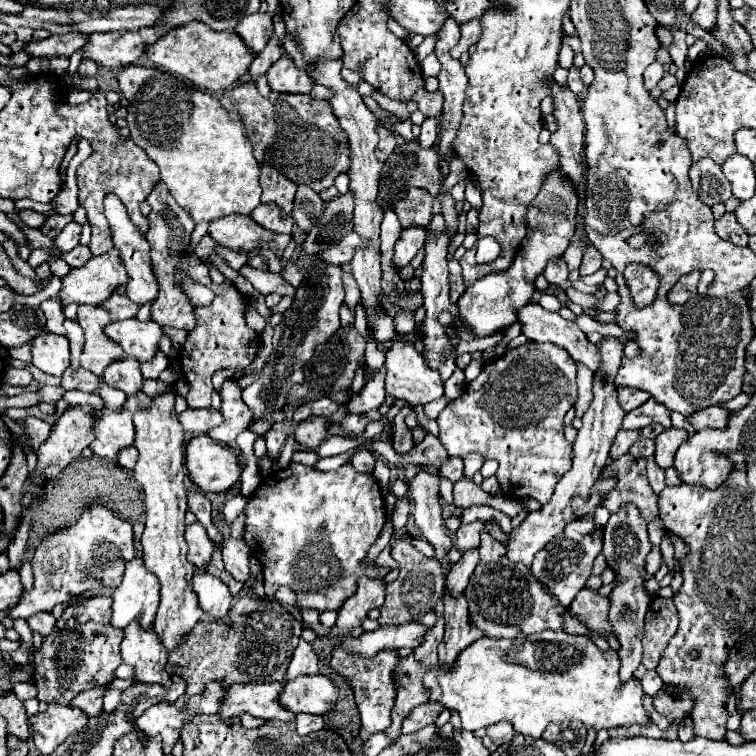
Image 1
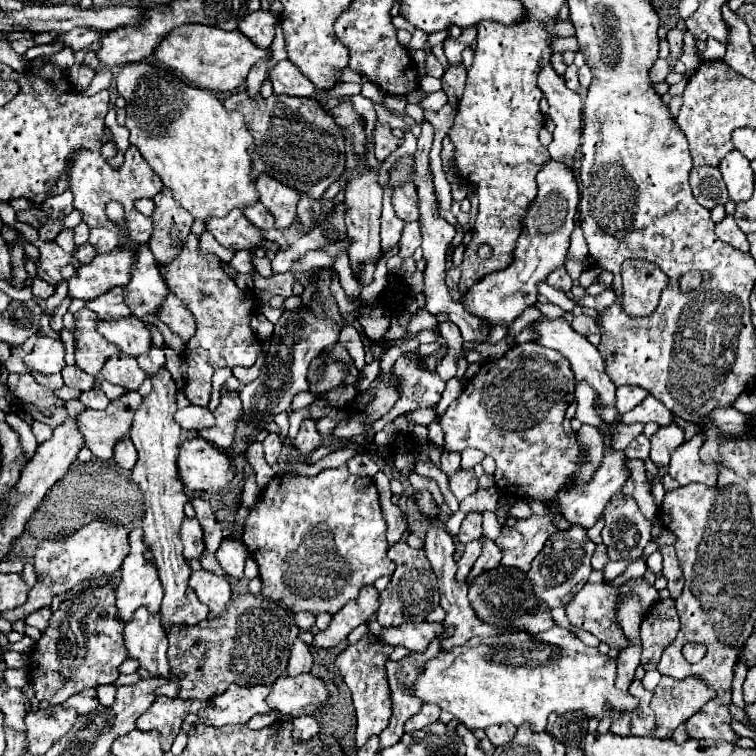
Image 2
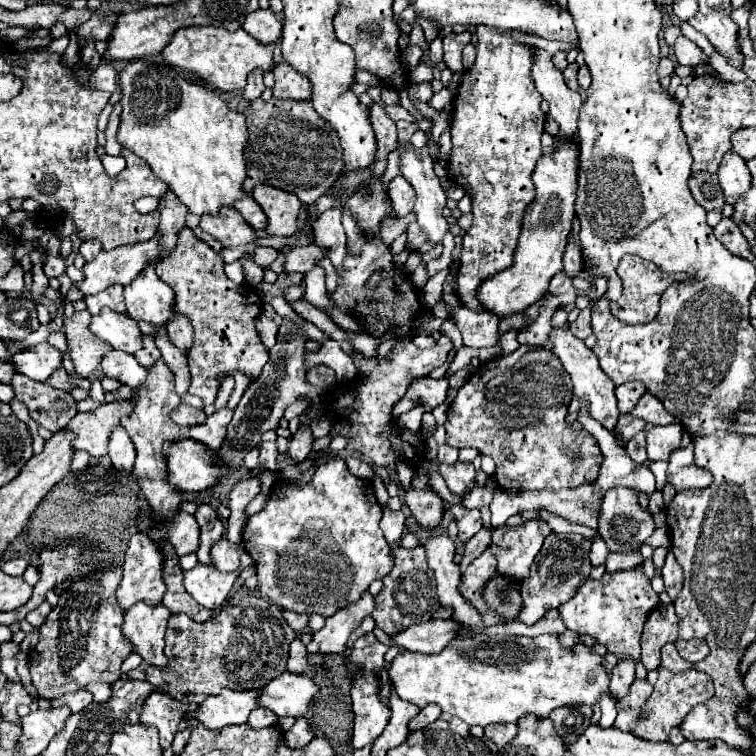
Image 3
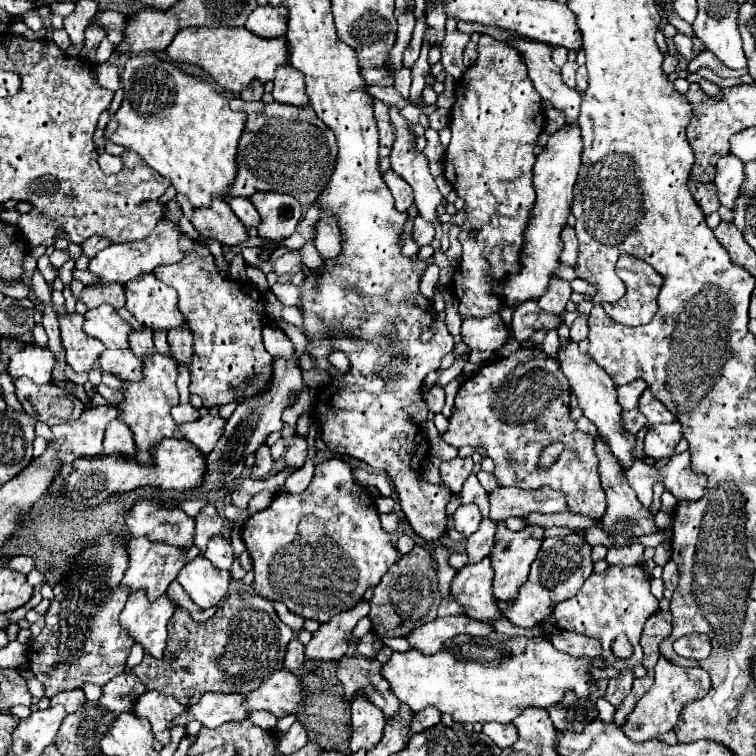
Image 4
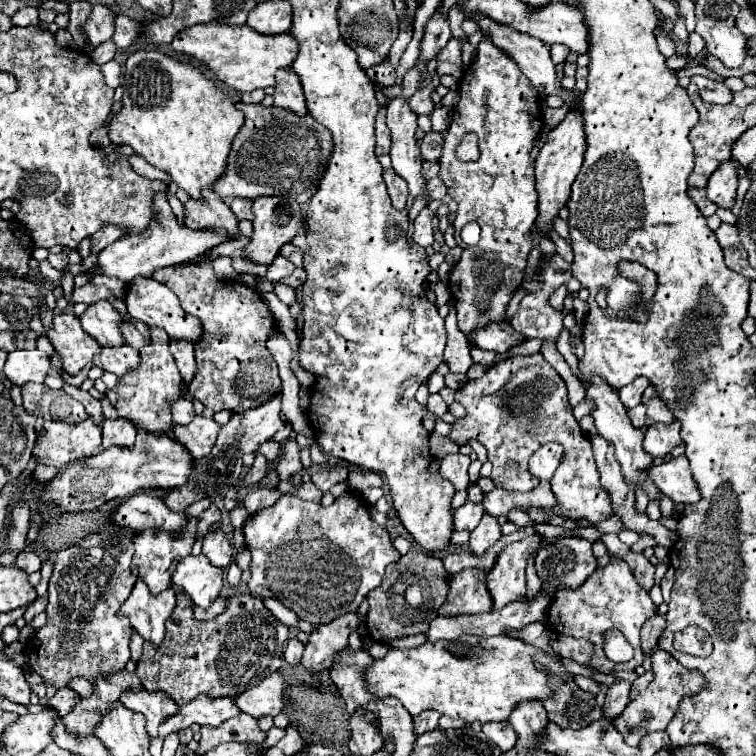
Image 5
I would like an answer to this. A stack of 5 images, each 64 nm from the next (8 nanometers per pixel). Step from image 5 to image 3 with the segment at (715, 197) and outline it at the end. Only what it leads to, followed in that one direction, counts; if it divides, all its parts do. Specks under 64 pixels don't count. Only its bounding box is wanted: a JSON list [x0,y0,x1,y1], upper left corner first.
[718,152,750,204]

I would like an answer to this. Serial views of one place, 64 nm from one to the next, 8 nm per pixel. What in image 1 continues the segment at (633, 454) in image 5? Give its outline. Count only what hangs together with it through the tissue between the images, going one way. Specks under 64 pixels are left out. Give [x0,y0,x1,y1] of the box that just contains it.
[518,304,600,372]

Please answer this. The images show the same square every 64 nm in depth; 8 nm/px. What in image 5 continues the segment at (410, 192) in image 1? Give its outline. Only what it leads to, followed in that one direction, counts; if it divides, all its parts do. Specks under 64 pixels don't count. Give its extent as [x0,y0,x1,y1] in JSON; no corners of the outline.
[384,170,408,210]

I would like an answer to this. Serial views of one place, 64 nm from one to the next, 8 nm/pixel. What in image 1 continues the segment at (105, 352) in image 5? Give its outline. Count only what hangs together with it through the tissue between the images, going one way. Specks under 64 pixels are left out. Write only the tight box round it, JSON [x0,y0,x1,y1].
[102,358,144,396]

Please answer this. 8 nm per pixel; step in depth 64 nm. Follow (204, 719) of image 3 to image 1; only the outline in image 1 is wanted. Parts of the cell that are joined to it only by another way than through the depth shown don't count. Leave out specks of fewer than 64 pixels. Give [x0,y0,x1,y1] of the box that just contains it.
[218,682,296,722]

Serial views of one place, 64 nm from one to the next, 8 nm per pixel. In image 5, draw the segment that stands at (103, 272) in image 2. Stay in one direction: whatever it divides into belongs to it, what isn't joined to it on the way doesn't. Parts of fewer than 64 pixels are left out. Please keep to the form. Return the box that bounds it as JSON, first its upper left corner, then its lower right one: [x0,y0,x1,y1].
[98,192,236,282]

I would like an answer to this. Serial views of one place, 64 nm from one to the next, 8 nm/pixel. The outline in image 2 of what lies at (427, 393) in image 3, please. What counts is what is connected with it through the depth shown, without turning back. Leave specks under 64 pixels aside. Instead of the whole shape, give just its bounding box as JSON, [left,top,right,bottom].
[374,356,446,432]

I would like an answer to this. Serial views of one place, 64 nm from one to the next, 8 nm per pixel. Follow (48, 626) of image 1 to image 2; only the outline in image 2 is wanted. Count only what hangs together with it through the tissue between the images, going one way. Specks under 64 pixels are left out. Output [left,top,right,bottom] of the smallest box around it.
[24,606,52,632]

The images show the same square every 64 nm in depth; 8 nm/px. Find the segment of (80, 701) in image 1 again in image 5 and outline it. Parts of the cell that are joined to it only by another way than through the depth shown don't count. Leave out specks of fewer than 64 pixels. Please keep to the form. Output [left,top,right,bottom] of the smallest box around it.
[48,688,78,716]

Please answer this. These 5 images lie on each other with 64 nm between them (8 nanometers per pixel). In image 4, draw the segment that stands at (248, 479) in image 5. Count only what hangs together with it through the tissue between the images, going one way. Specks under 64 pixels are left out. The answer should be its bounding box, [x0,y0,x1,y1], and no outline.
[252,444,272,478]

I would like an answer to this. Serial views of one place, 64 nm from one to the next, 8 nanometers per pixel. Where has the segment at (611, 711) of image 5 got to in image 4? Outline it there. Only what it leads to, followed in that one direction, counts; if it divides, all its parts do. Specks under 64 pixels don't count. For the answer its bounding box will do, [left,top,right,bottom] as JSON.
[604,670,634,708]

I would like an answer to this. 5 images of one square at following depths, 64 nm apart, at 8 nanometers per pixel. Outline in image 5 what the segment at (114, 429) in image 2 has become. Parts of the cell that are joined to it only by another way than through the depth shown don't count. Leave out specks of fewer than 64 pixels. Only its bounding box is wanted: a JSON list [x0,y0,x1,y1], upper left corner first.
[32,418,102,468]

